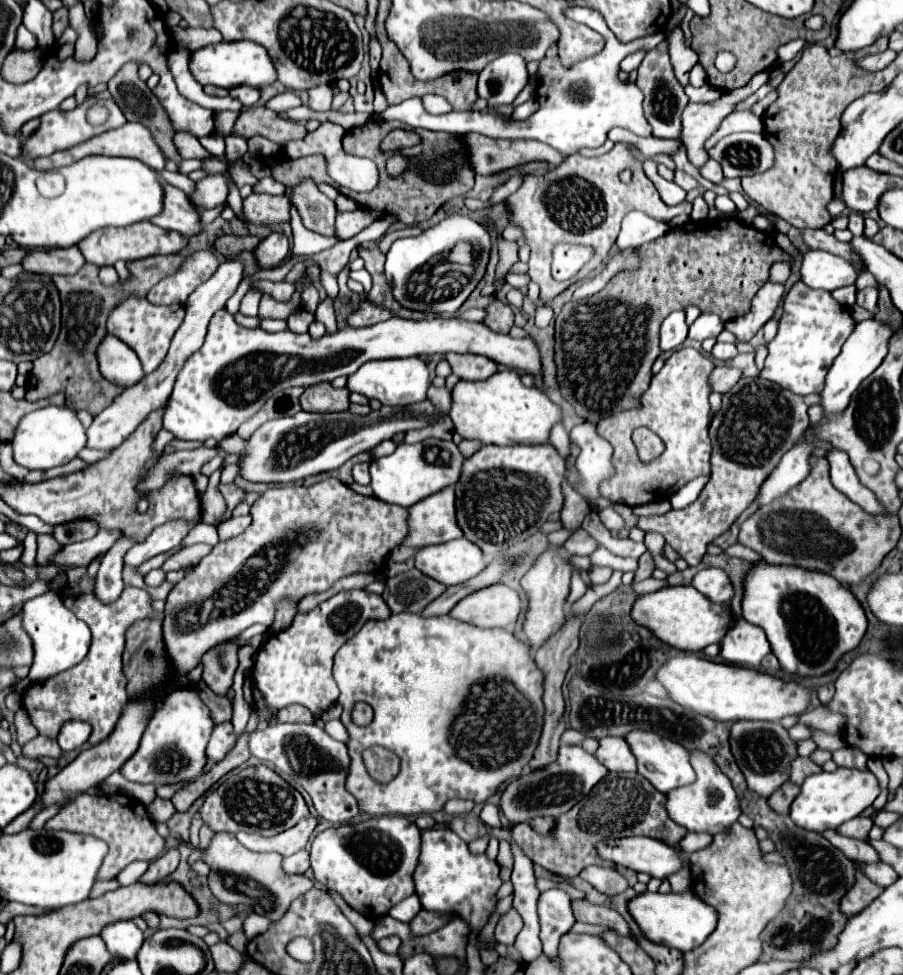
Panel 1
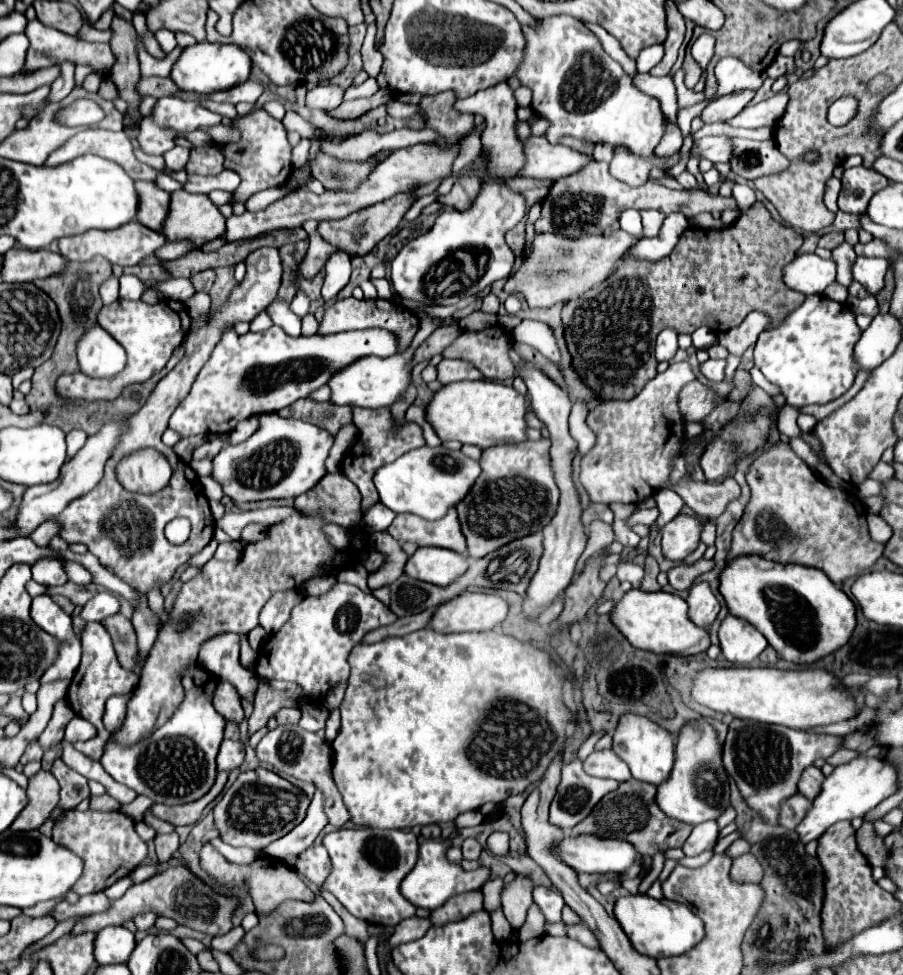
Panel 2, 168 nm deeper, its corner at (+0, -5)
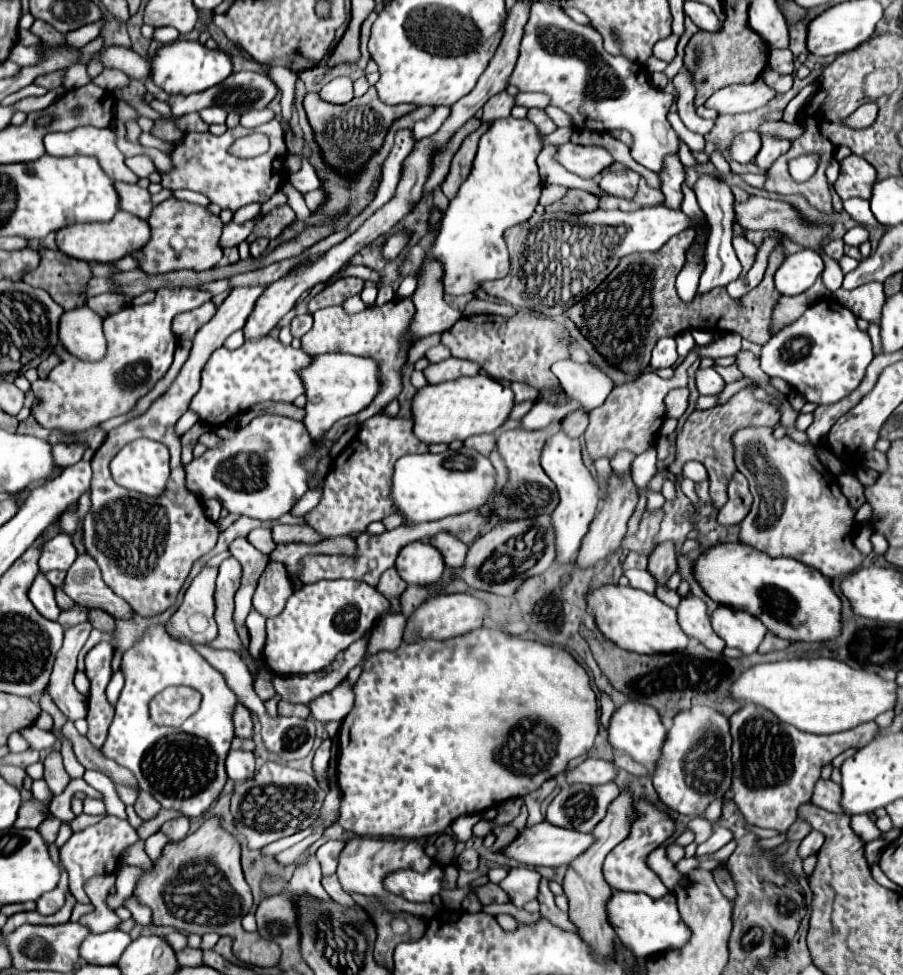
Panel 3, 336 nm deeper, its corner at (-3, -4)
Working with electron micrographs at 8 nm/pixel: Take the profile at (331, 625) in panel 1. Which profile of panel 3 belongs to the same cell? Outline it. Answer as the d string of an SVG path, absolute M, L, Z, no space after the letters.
M319 581L295 591L285 609L267 619L267 641L263 657L269 669L277 675L303 675L329 667L337 653L351 643L389 609L389 601L371 585L363 581Z

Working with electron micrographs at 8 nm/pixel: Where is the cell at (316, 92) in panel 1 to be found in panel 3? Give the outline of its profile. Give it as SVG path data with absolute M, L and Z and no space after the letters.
M335 77L333 81L323 85L321 97L329 103L343 105L353 99L353 81L349 77Z

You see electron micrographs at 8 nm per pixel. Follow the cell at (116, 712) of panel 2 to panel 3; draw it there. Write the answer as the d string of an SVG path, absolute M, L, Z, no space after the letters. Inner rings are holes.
M161 625L147 629L143 639L123 655L121 671L125 675L125 687L101 753L131 769L139 787L149 791L163 809L173 809L189 817L203 815L217 801L227 781L225 757L235 737L231 717L239 703L237 695L195 647L173 643ZM169 685L187 685L203 695L199 711L181 727L159 727L149 715L149 702Z

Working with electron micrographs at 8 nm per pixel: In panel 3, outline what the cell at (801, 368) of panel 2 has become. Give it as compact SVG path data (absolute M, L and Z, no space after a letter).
M835 299L813 303L795 323L773 335L761 349L761 369L791 383L807 401L831 405L855 389L873 361L871 339L857 327L857 317Z

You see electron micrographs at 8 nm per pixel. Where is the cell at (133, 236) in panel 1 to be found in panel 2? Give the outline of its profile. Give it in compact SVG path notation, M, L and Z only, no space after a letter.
M132 220L114 230L88 230L88 232L64 238L64 240L60 240L60 254L66 260L78 260L78 262L92 260L94 256L104 256L112 264L118 264L118 266L136 266L144 258L152 256L164 244L168 244L168 238L164 234L152 232L150 228L144 228L138 220Z

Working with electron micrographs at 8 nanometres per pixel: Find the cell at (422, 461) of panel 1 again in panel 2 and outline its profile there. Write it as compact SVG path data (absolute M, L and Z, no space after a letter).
M422 446L402 454L398 460L390 464L384 464L376 472L374 484L378 488L380 502L396 514L412 512L420 514L426 520L436 520L438 516L444 516L444 512L450 506L456 506L468 494L468 488L474 484L480 472L482 470L478 460L466 458L462 452L448 450L444 446Z

